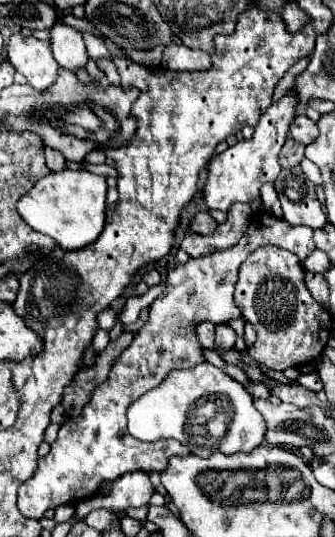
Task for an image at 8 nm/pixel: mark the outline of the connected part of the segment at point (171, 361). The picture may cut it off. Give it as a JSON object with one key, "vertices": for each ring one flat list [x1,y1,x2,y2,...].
{"vertices":[[255,212,243,234,243,238,229,250,207,254,201,258,189,258,185,264,177,264,167,272,167,286,149,306,149,318,133,334,131,346,113,364,109,378,95,388,89,404,83,408,79,420,67,418,61,426,57,440,51,444,51,452,37,460,35,474,19,486,17,508,25,518,39,520,45,510,83,500,93,496,101,484,113,482,125,472,161,472,165,470,171,454,187,454,187,448,175,440,141,442,127,432,127,408,135,398,159,384,167,372,177,368,193,368,205,360,199,346,195,326,199,322,233,320,241,316,241,310,233,302,233,290,239,274,239,266,259,246,279,246,299,256,303,266,305,258,315,250,313,230,307,226,291,226,283,218,269,212]]}

